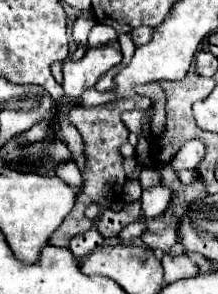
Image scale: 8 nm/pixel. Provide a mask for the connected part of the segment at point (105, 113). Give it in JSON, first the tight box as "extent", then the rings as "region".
{"extent":[51,95,149,247],"region":[[[137,95],[133,99],[125,99],[125,101],[113,101],[113,103],[105,103],[99,107],[83,107],[79,103],[73,105],[71,109],[71,123],[79,129],[79,133],[83,135],[85,141],[85,157],[87,157],[87,169],[83,173],[83,181],[85,181],[85,189],[77,195],[77,205],[73,207],[73,211],[69,213],[69,217],[65,219],[65,223],[61,223],[61,229],[57,229],[51,237],[51,243],[57,247],[67,247],[71,237],[75,237],[77,233],[85,233],[93,221],[85,219],[85,207],[95,201],[101,207],[109,207],[111,201],[117,201],[121,197],[123,191],[123,183],[125,183],[125,171],[123,171],[123,155],[119,151],[121,145],[127,143],[127,127],[121,121],[121,115],[125,111],[131,109],[147,109],[149,107],[149,97]]]}

